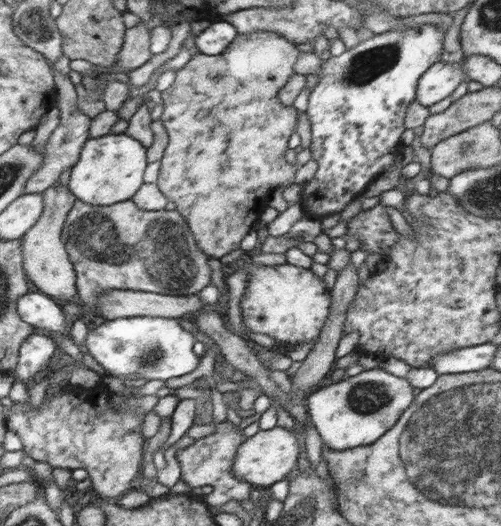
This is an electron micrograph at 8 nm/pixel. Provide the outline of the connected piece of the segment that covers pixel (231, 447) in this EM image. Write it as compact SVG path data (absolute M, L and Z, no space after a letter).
M228 420L214 425L213 433L195 440L185 449L178 450L177 458L182 465L181 479L191 488L212 486L213 491L207 495L205 500L210 506L221 508L233 500L239 503L250 500L252 484L239 480L232 468L235 455L245 440L242 425L235 426Z

